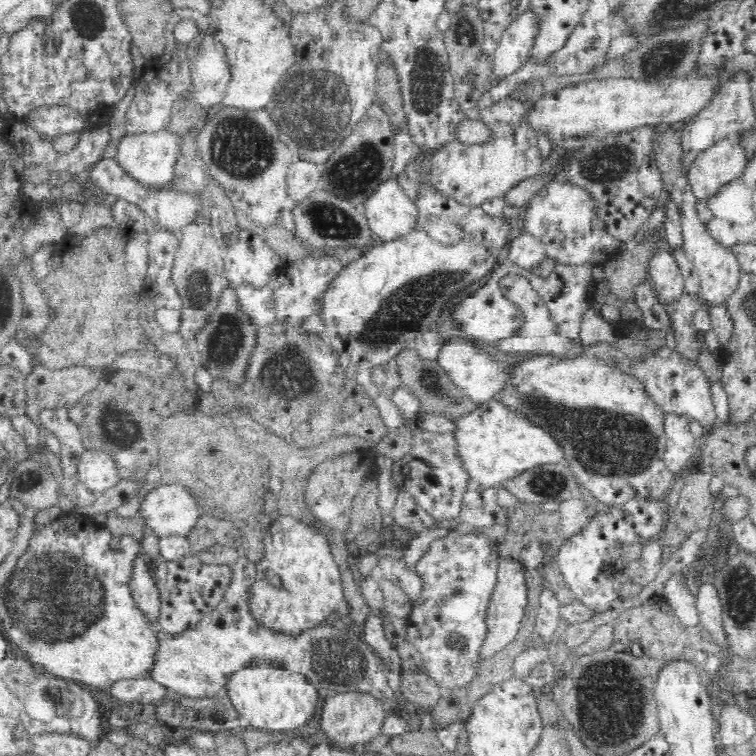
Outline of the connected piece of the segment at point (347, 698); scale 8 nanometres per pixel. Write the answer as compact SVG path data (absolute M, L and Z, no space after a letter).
M362 691L344 692L338 696L328 697L320 720L321 729L329 736L330 742L338 746L369 749L370 741L381 737L382 726L392 713L389 704Z

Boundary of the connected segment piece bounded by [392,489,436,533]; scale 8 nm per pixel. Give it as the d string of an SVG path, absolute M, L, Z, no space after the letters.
M402 489L397 492L392 508L392 518L399 526L410 528L416 533L436 523L435 518L416 501L416 497Z

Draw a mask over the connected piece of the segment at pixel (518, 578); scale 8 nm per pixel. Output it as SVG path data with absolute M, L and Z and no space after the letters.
M498 558L496 582L488 596L488 604L486 604L483 617L487 630L484 642L480 645L480 656L486 658L502 648L509 648L508 642L512 642L518 633L527 606L525 571L525 567L516 560Z

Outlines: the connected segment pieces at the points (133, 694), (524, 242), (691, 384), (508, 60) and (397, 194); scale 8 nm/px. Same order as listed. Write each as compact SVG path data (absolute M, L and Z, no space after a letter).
M152 672L144 678L132 678L132 680L118 680L114 686L108 686L110 696L124 703L134 702L162 702L170 695L170 688L152 677Z
M523 233L511 239L505 261L528 271L538 266L547 256L545 244L530 234Z
M670 346L663 347L660 356L637 358L637 361L627 371L630 374L640 375L646 381L646 389L652 393L656 402L666 409L666 412L682 414L689 419L694 418L707 428L719 424L712 394L713 382L710 382L706 372L700 370L695 361L687 361Z
M534 9L523 10L513 18L503 32L500 44L493 54L492 72L501 78L518 72L530 53L542 26L542 17Z
M398 178L382 182L368 199L361 204L371 228L382 242L390 242L404 235L410 235L418 225L419 210Z

